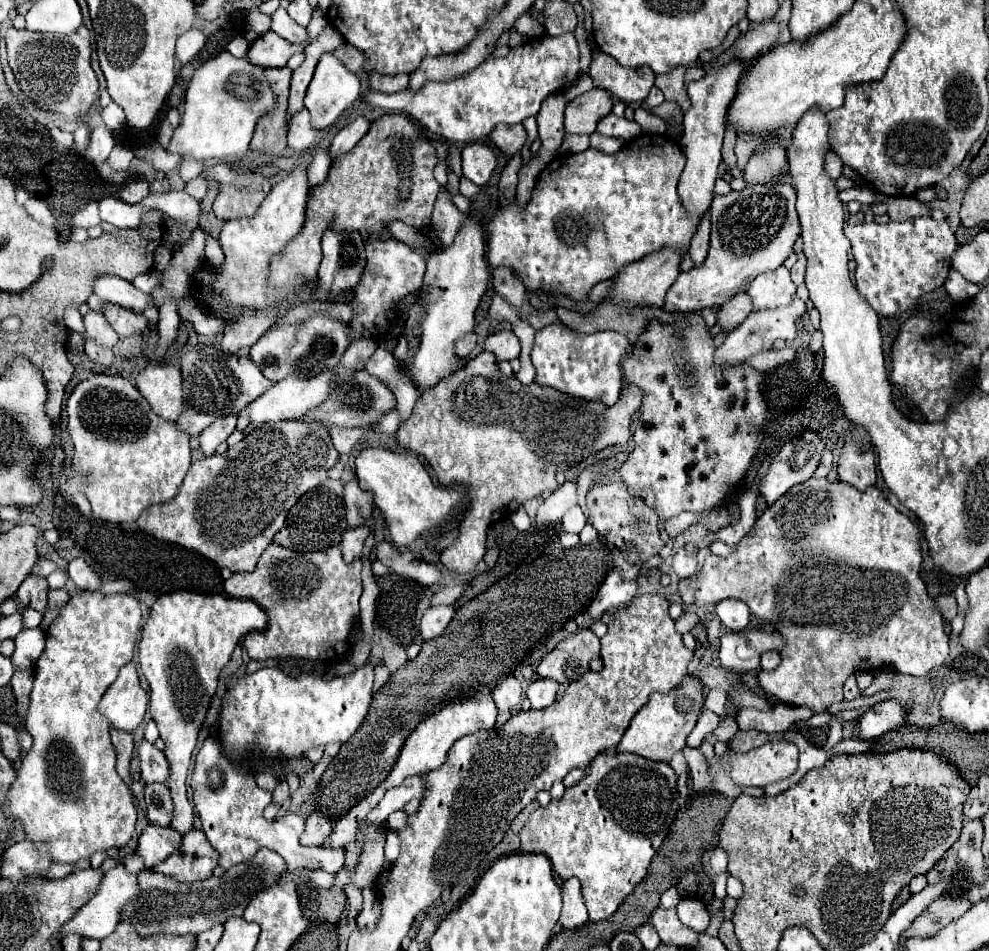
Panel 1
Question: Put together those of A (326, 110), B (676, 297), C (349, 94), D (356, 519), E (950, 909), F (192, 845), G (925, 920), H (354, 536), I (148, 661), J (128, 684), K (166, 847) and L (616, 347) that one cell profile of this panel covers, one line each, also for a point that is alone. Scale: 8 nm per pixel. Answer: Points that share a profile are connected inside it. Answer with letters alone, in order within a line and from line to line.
A C
B
D
E G
F
H
I
J
K
L

